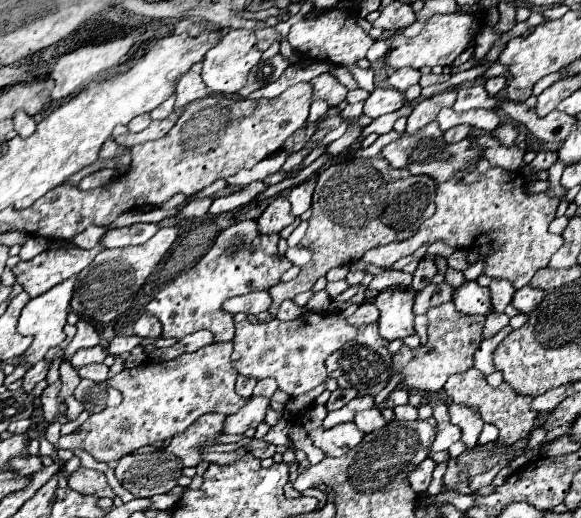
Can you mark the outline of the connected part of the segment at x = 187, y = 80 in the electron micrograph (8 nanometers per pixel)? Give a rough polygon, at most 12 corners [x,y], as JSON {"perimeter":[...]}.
{"perimeter":[[190,70],[178,80],[176,108],[208,96],[200,74]]}

